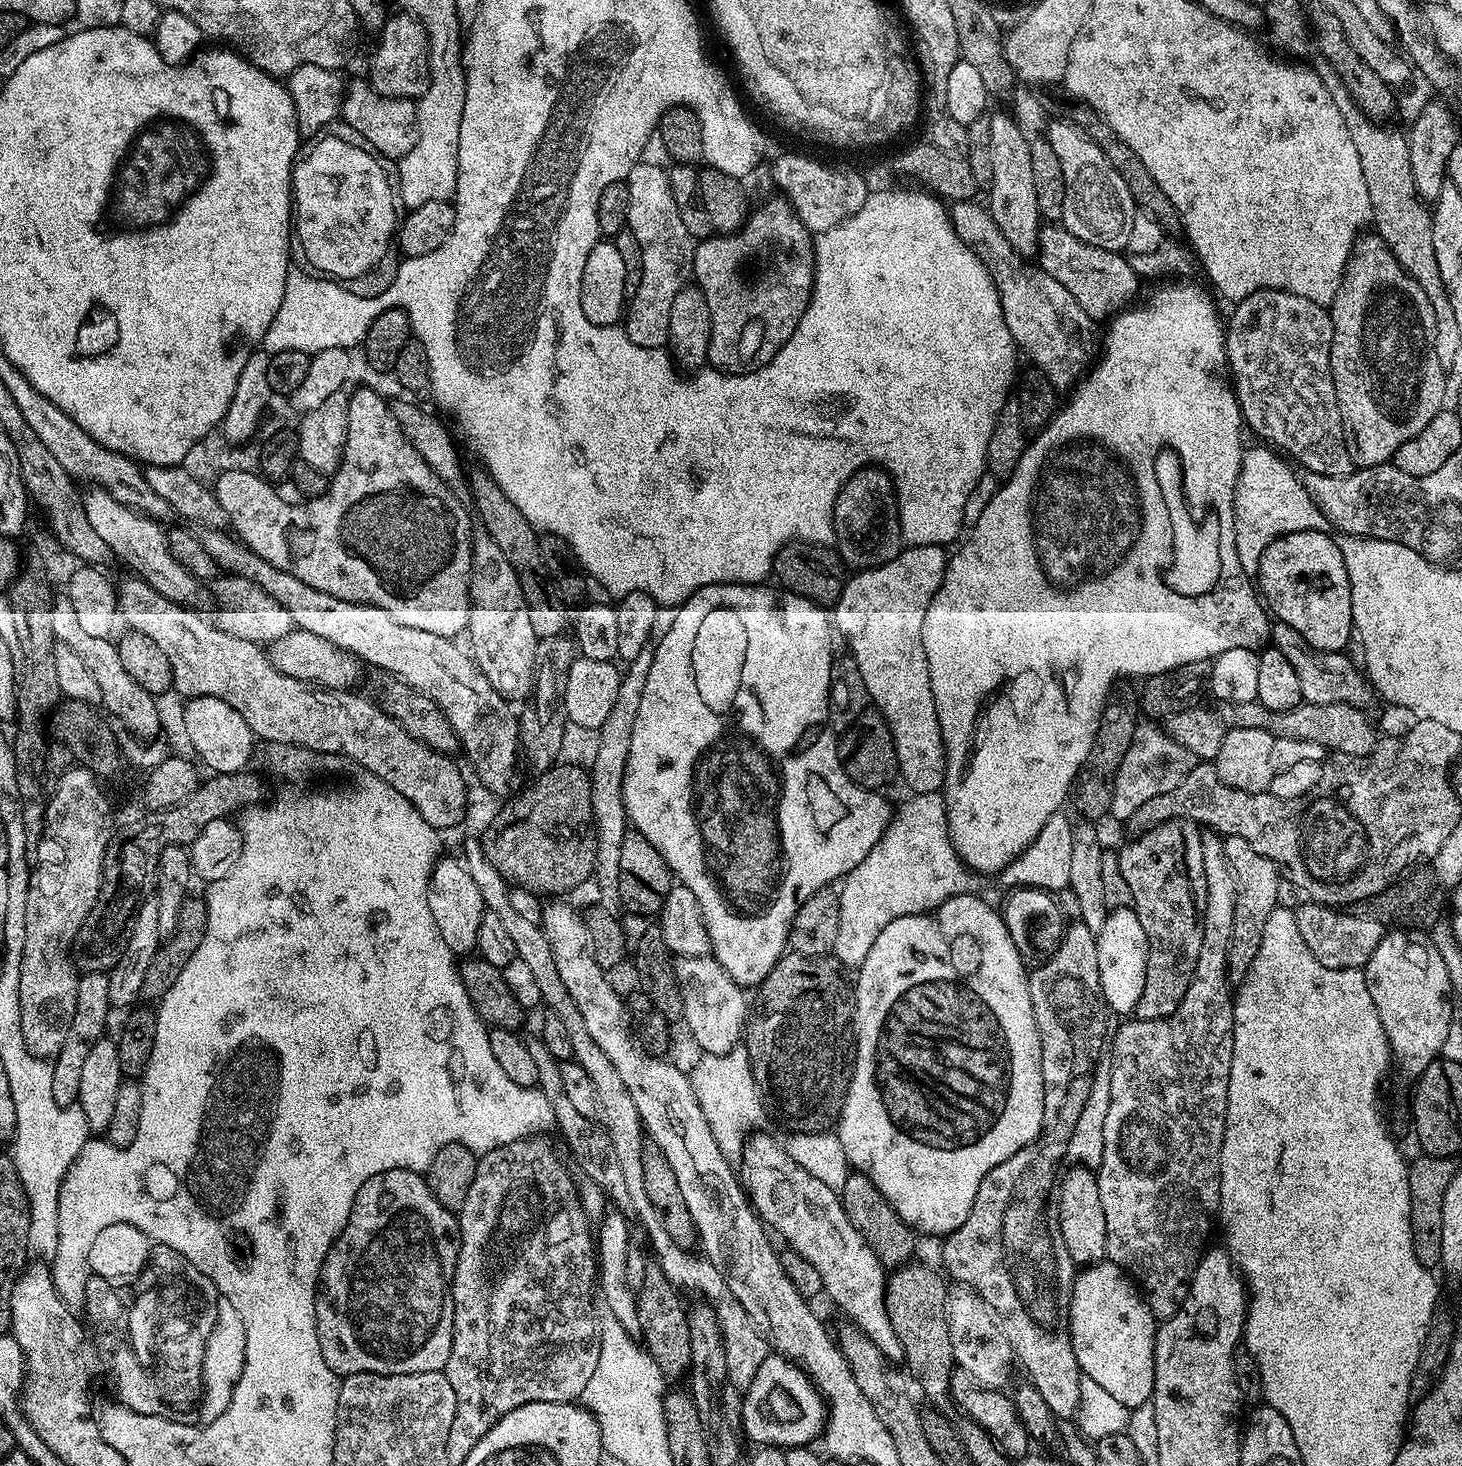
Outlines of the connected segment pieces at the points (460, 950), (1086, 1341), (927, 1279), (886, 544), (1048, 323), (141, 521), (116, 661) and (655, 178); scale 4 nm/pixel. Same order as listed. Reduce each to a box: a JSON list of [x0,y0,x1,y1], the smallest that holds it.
[[428,859,486,958],[1068,1262,1158,1410],[884,1263,956,1410],[832,468,902,569],[951,200,1098,390],[82,486,205,606],[52,594,160,738],[622,162,694,348]]

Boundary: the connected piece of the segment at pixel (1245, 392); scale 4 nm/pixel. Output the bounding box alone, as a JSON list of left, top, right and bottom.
[1226,288,1354,476]

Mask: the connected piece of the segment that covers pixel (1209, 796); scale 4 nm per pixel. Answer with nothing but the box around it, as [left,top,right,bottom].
[1126,762,1274,838]

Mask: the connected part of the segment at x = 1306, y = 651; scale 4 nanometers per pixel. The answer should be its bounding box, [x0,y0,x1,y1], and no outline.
[1270,622,1374,708]

